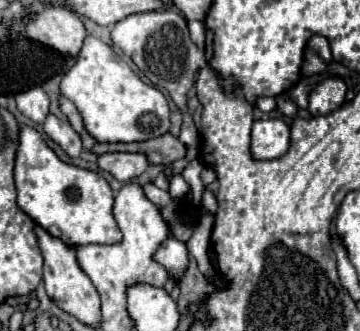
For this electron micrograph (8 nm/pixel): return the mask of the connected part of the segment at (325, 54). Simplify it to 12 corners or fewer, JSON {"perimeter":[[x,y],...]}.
{"perimeter":[[312,36],[308,48],[326,64],[332,62],[328,40]]}

